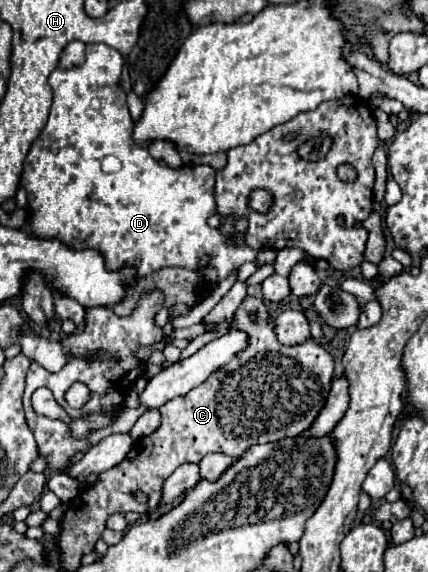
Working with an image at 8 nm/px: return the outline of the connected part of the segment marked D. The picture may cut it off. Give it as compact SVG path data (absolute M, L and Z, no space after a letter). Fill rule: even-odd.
M92 43L86 45L86 61L80 67L66 71L56 69L50 75L48 83L54 93L50 117L32 143L20 177L20 185L28 193L30 229L34 233L46 233L46 239L60 239L74 249L90 247L102 251L108 269L120 269L130 263L136 267L138 277L146 277L162 267L196 269L200 257L208 257L218 271L218 279L224 281L242 263L254 261L256 251L246 243L226 245L226 237L218 229L208 227L206 219L216 213L216 171L210 165L182 165L180 169L172 169L168 163L154 159L144 147L136 145L132 139L134 123L126 105L126 93L120 87L122 67L124 57L116 49L104 43Z

